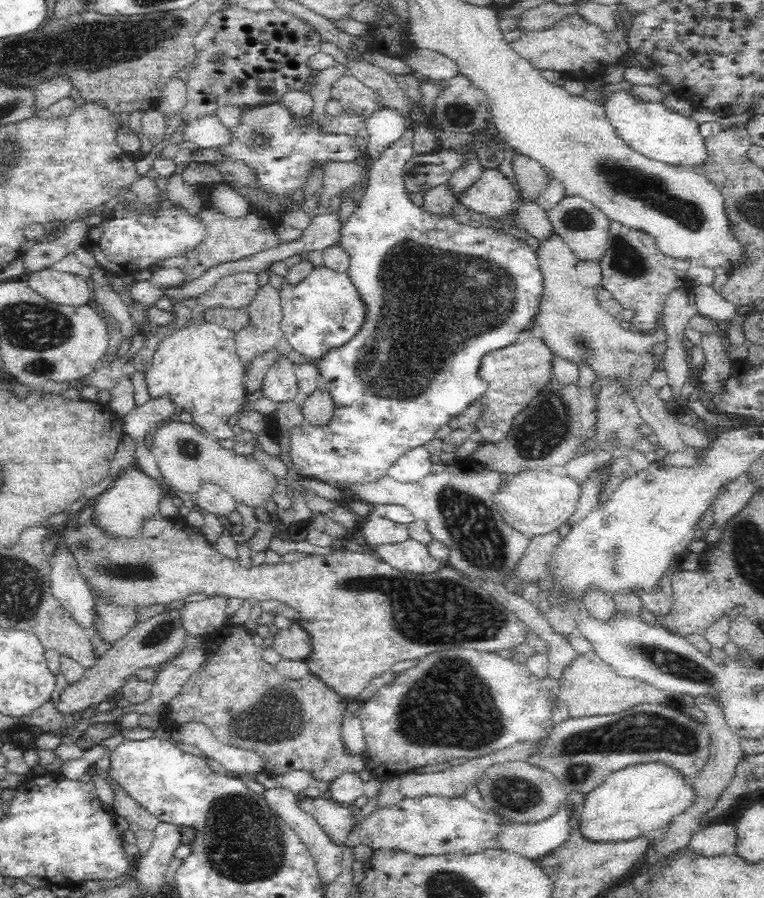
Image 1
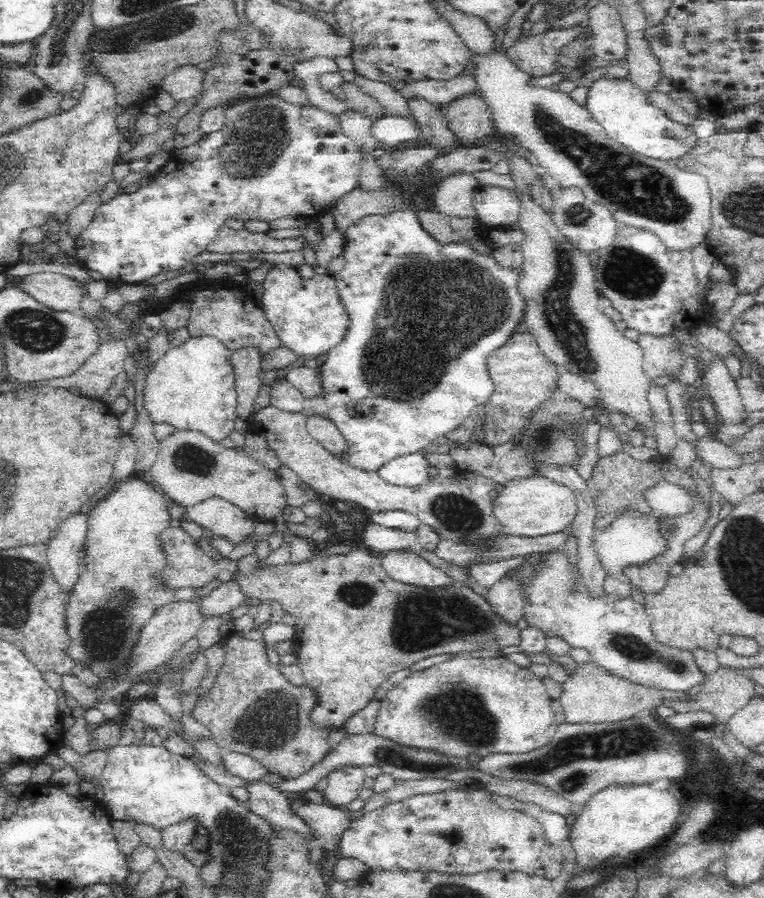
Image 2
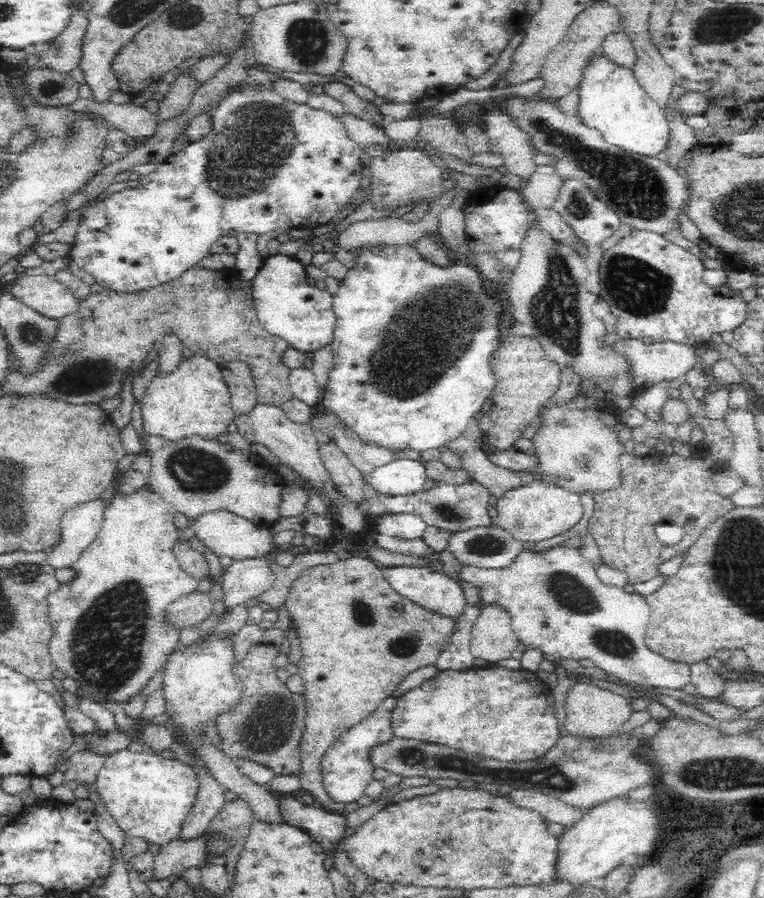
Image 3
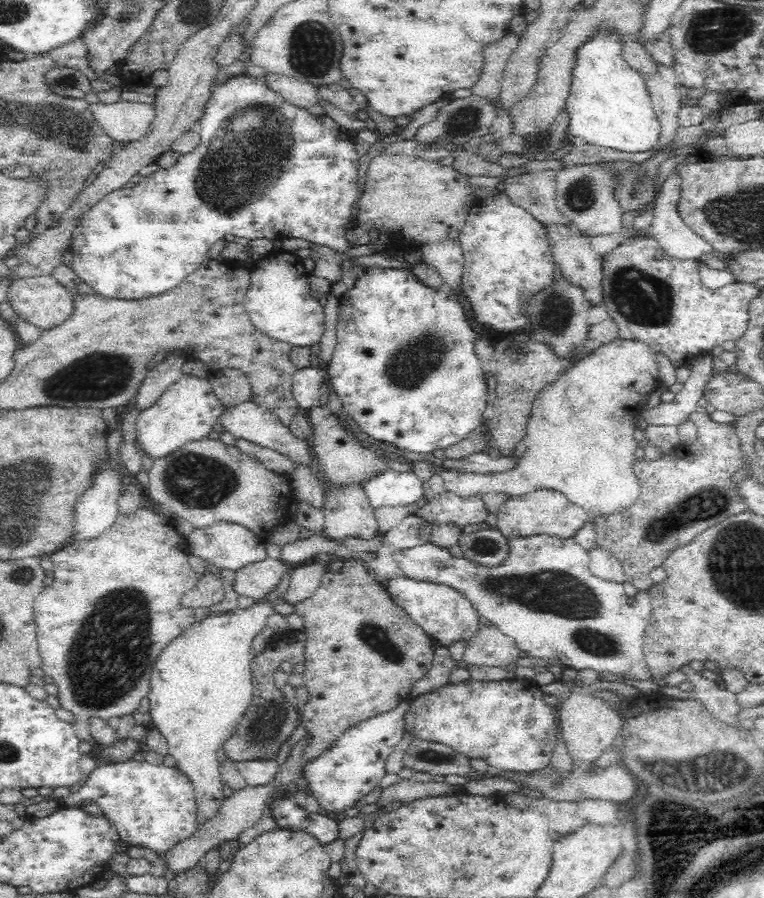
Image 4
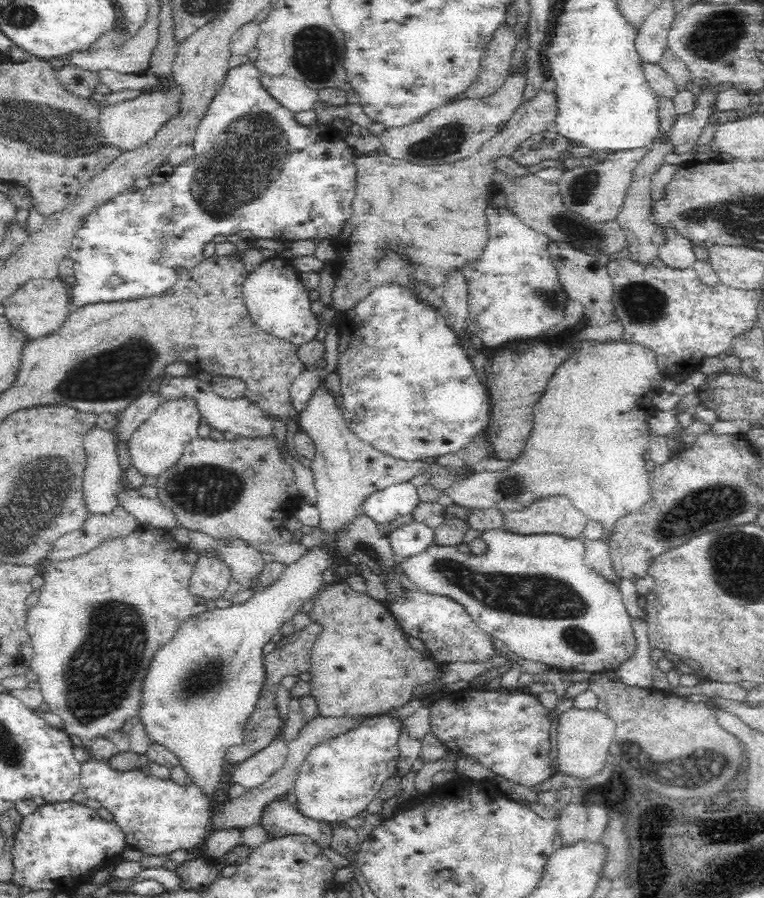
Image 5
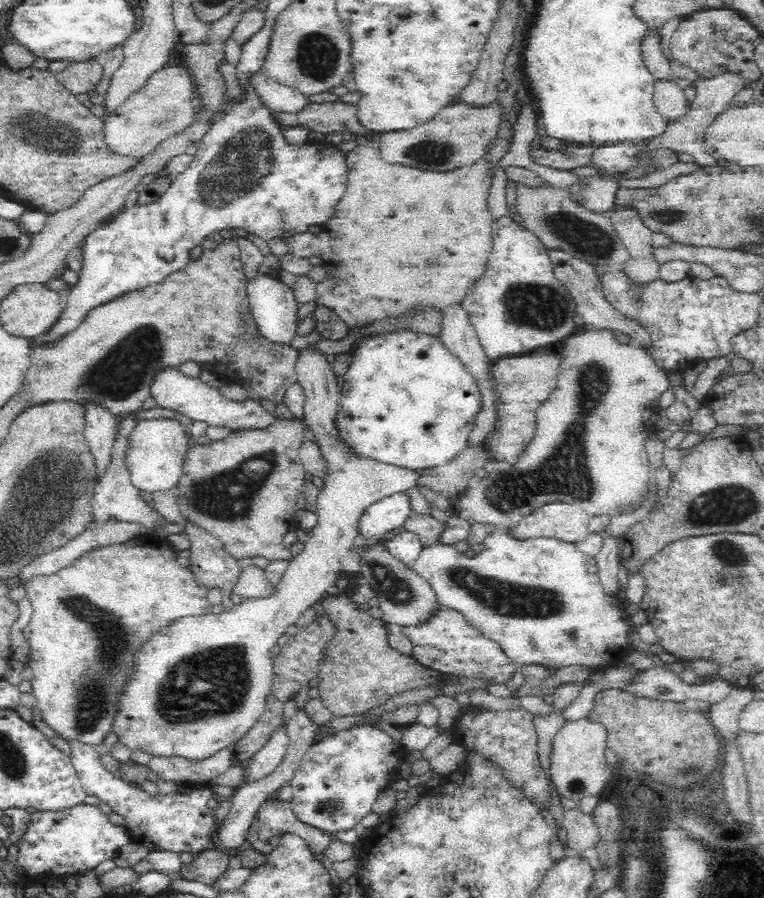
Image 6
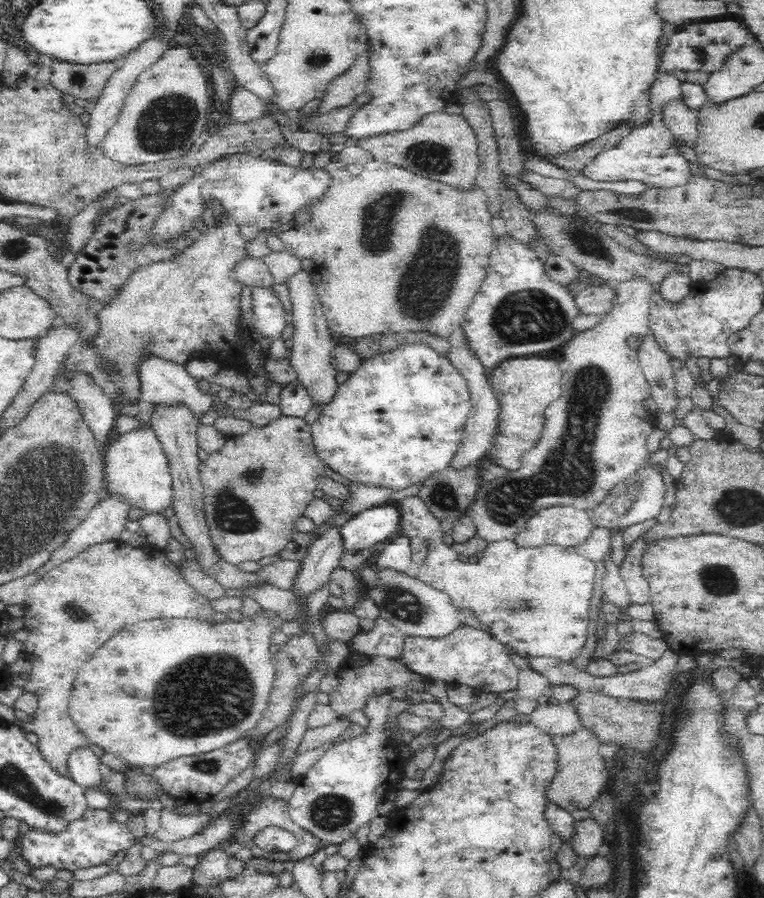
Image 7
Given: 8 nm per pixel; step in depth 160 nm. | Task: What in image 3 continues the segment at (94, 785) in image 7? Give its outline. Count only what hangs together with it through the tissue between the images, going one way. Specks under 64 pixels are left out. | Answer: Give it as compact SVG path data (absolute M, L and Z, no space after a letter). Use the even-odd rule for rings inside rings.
M118 750L107 756L96 778L98 796L122 831L162 846L177 838L182 821L194 806L199 790L196 768L154 752Z

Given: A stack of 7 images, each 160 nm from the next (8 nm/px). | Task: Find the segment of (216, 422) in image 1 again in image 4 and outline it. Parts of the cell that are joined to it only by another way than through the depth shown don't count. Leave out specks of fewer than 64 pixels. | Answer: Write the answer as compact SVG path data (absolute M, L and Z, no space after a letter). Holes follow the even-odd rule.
M183 374L165 388L151 405L140 411L135 424L136 440L152 460L168 456L183 447L183 444L206 438L226 408L212 389L211 381Z

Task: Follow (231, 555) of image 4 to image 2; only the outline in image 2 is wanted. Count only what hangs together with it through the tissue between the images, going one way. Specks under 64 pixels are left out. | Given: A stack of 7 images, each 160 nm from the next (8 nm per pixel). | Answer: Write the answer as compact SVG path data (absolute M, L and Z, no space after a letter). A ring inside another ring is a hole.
M218 496L187 506L185 512L185 519L194 522L202 529L210 530L214 535L234 545L251 538L255 530L256 518Z

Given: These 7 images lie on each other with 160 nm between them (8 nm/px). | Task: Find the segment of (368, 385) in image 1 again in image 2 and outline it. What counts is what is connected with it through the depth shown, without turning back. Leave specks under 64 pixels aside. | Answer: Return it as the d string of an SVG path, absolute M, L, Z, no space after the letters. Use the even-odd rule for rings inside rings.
M404 205L388 214L360 217L355 223L348 225L344 232L345 244L342 252L345 266L335 275L340 299L343 300L344 307L348 309L348 315L350 315L350 328L342 342L327 352L318 371L321 375L322 395L327 402L330 418L336 423L345 440L345 450L340 453L340 459L365 472L379 472L380 468L383 468L390 460L423 450L439 436L446 436L462 424L478 404L484 404L490 398L493 382L487 374L486 358L490 352L504 346L515 333L516 326L524 320L527 307L527 300L524 299L519 287L520 278L524 272L523 266L518 268L501 266L492 253L478 252L474 246L466 242L466 239L464 242L456 242L456 239L447 243L440 242L424 229L424 225L420 223L419 216L416 214L417 211L414 206ZM448 342L456 346L456 352L434 352L440 348L436 344L446 346Z

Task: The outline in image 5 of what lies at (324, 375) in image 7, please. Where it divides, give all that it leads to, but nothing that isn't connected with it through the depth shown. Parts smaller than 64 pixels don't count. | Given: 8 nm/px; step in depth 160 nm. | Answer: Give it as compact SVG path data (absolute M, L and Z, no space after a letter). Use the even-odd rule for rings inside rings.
M323 386L312 394L306 408L299 413L298 425L313 440L315 446L316 452L309 462L309 468L312 470L318 492L316 507L320 511L320 528L331 533L356 517L356 512L362 508L364 498L376 490L400 482L410 482L416 476L429 476L435 481L443 475L470 474L473 471L472 467L454 468L453 471L436 463L400 460L380 452L360 440L360 437L350 430L336 398ZM314 546L312 549L308 549L307 552L302 556L302 558L294 561L292 564L289 564L284 570L284 574L280 577L280 580L276 584L272 584L268 588L262 590L256 590L253 596L244 604L231 605L229 608L214 608L208 607L207 611L201 612L200 614L194 615L188 620L184 621L184 624L180 624L178 630L174 633L172 640L168 641L168 644L165 644L160 648L160 652L156 652L154 660L150 664L150 668L145 676L144 684L142 684L142 708L138 717L142 724L146 725L146 731L148 731L148 737L150 737L151 742L158 742L162 744L170 753L174 753L179 760L179 764L184 768L186 776L194 782L194 784L207 796L208 799L211 799L214 796L214 792L220 788L220 780L222 780L223 767L227 766L225 760L225 753L228 751L228 748L231 748L235 745L242 744L244 737L244 727L248 717L252 714L252 711L255 709L256 703L259 699L259 692L261 691L265 674L264 674L264 663L262 648L263 646L270 642L272 636L276 634L282 627L282 625L290 620L292 617L297 614L302 608L302 606L314 596L314 593L320 592L323 589L323 574L324 570L334 568L337 566L335 559L338 555L348 556L349 552L344 551L343 549L337 549L335 547L328 546Z

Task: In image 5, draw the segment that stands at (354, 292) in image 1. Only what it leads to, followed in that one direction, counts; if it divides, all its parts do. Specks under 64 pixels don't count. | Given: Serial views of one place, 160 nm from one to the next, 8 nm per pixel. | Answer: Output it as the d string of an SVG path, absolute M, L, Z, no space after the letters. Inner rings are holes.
M270 258L249 273L243 284L243 299L250 318L266 334L295 344L297 347L316 338L321 321L310 308L309 290L300 280L293 259Z

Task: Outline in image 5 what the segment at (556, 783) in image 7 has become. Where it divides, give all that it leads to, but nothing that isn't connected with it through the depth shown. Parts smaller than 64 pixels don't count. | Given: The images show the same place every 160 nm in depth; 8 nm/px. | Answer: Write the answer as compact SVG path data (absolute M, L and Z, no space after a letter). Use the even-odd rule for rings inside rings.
M597 706L591 709L572 707L559 714L558 719L557 769L564 775L572 776L574 778L581 778L582 780L596 776L596 774L598 774L604 766L609 764L606 760L606 756L609 755L609 751L615 737L615 722L608 717L608 715L600 711Z

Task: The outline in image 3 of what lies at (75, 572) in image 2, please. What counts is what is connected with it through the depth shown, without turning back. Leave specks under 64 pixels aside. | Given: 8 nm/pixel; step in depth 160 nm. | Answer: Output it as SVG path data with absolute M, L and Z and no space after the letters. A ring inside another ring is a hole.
M102 500L93 501L90 503L80 504L74 508L67 510L60 520L61 538L55 545L52 545L46 551L48 562L52 567L56 568L70 568L76 564L82 551L98 536L100 526L102 526L103 510L106 503Z

